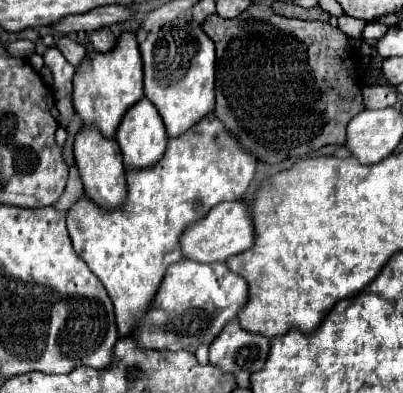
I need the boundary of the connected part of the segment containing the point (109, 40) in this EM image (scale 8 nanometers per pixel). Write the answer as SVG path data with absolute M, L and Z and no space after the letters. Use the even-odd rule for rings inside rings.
M102 27L102 29L96 29L96 31L90 35L90 43L92 43L92 47L94 47L96 51L106 53L106 51L110 51L110 49L114 47L116 37L112 35L112 31L110 31L108 27Z

